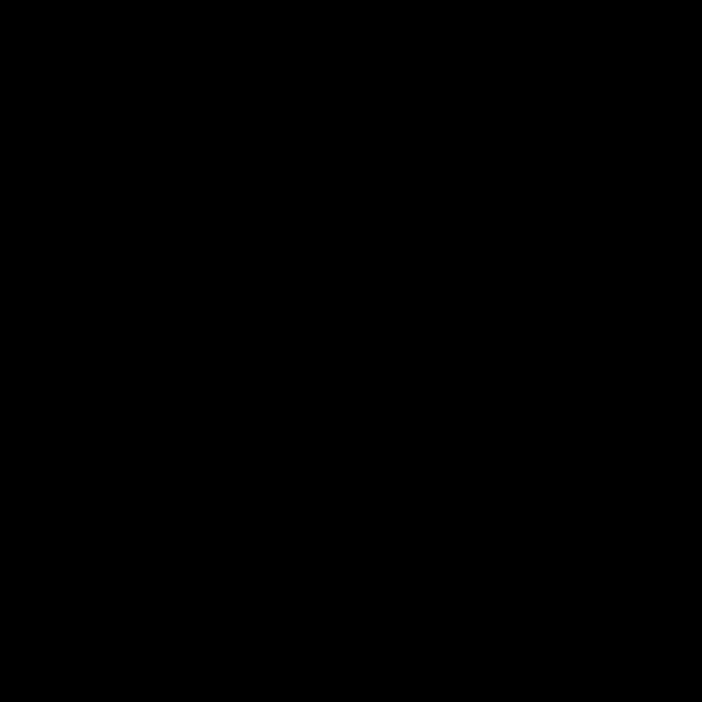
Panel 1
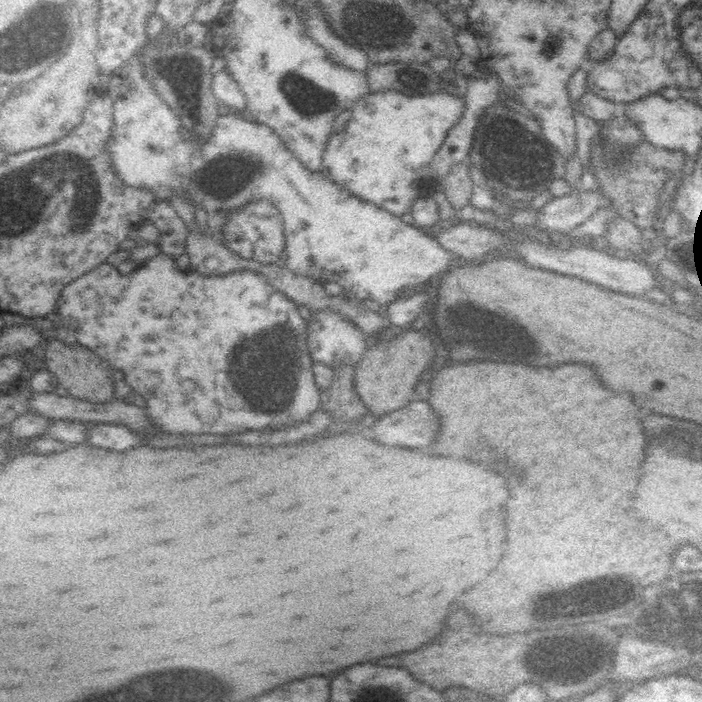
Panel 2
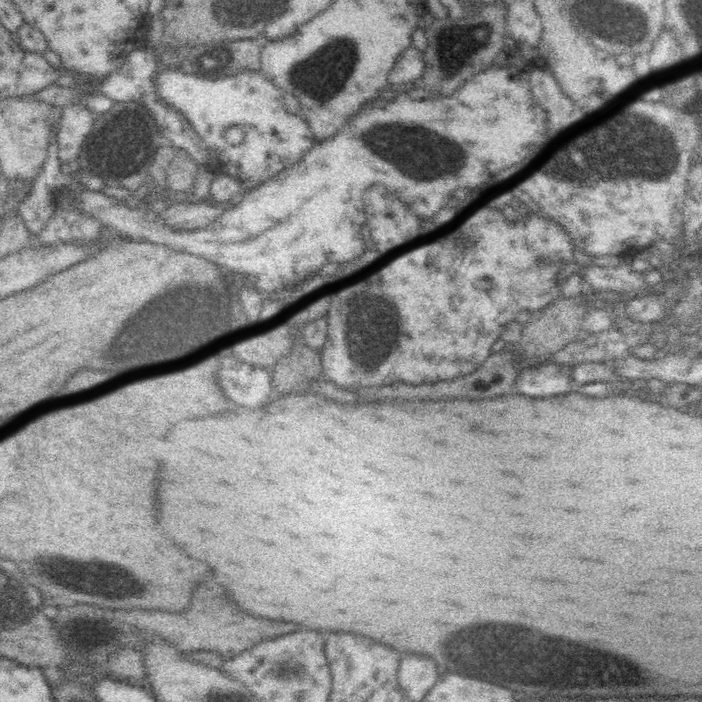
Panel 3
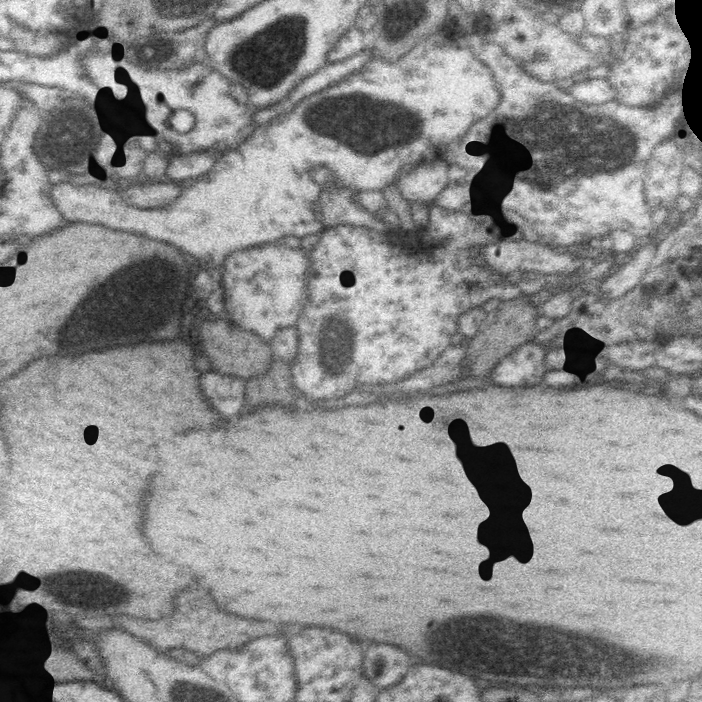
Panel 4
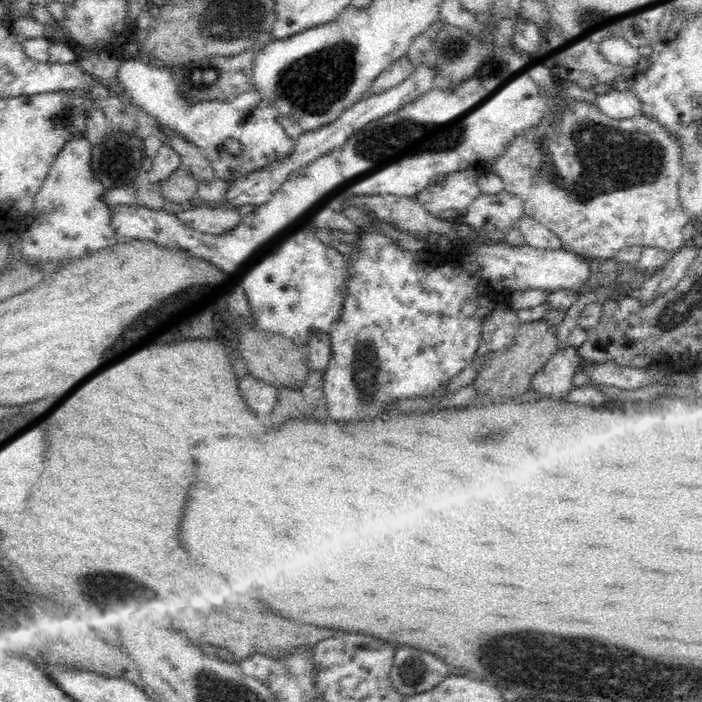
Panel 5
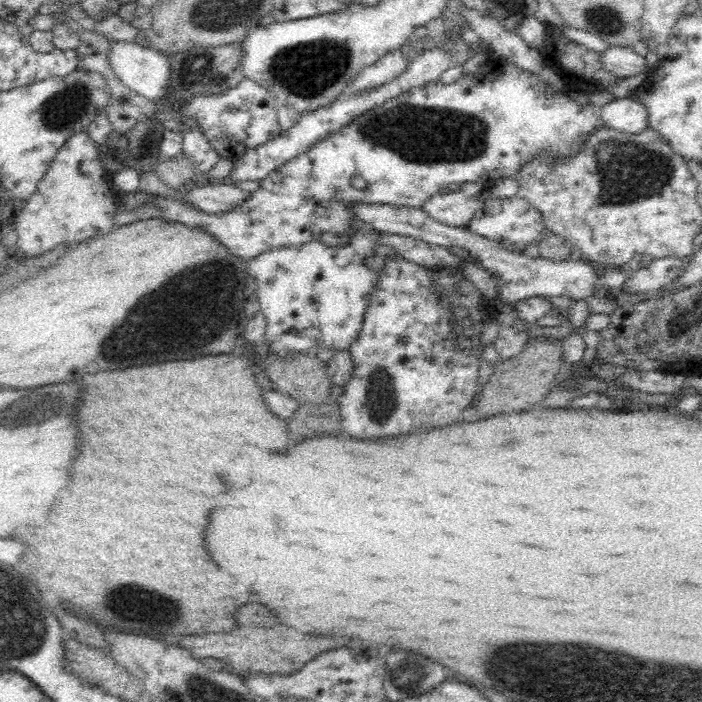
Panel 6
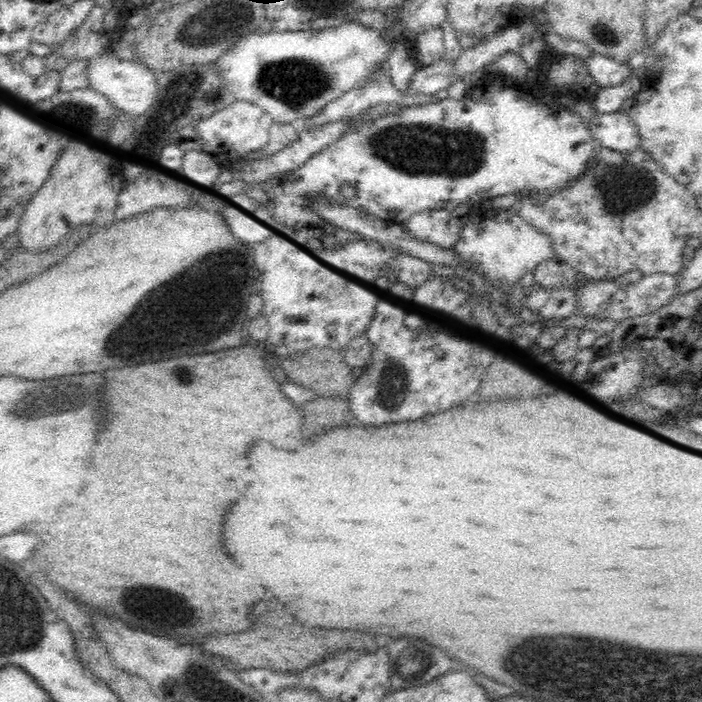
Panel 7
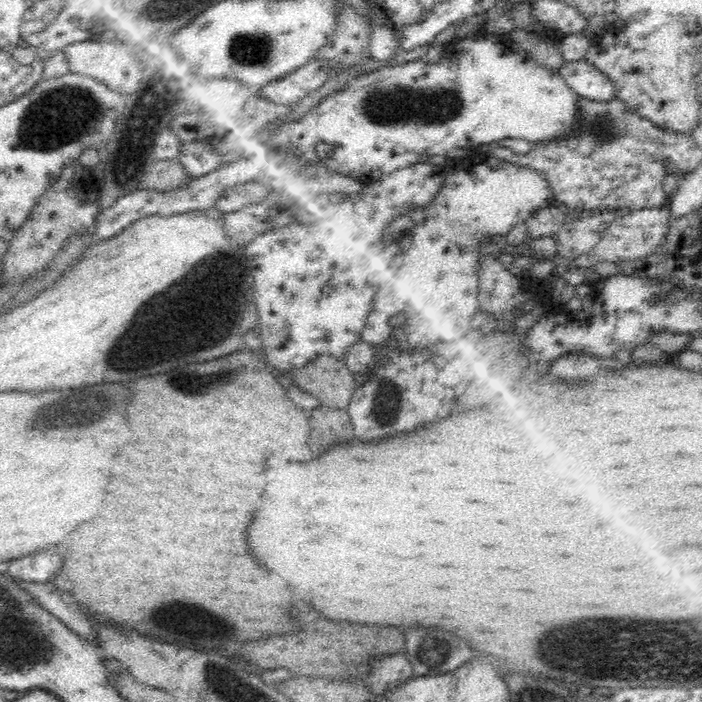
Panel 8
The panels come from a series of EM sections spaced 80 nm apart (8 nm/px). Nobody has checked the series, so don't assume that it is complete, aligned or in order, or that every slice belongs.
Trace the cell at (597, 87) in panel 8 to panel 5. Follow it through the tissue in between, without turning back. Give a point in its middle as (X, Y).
(621, 104)

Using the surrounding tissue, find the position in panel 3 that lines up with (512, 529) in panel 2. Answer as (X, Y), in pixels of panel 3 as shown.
(135, 492)

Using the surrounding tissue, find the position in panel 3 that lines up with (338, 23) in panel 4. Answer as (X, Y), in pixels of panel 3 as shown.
(395, 47)

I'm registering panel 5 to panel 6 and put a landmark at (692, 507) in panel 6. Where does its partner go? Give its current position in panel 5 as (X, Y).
(697, 502)

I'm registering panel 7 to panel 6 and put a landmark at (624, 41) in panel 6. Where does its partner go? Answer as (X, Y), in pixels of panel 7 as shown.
(620, 49)

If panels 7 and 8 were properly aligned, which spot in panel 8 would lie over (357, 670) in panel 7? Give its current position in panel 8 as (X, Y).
(379, 663)

